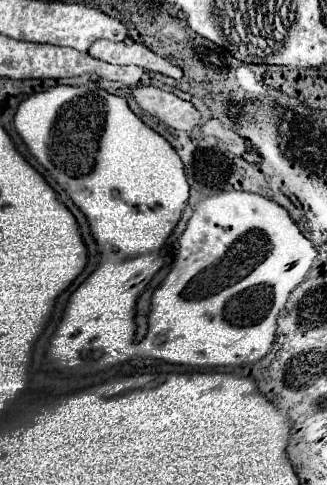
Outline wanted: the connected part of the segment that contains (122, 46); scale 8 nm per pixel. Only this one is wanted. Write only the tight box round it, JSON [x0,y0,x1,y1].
[88,38,182,78]

